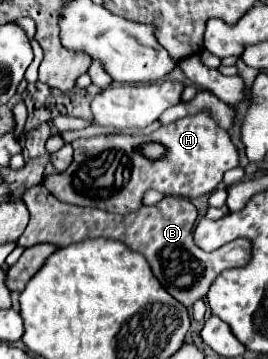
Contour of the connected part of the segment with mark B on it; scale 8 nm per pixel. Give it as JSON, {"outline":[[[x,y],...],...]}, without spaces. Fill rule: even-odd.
{"outline":[[[35,185],[23,193],[23,201],[31,213],[31,221],[23,235],[17,239],[19,247],[33,247],[39,243],[51,243],[57,247],[67,247],[85,239],[117,239],[125,243],[131,251],[141,253],[151,265],[153,275],[159,283],[185,307],[191,307],[197,299],[205,299],[207,287],[219,271],[229,267],[247,265],[251,259],[251,241],[235,239],[227,249],[217,249],[213,253],[201,251],[193,243],[193,225],[197,219],[197,209],[189,199],[163,197],[155,205],[141,205],[137,211],[127,215],[113,215],[109,211],[99,211],[93,207],[79,207],[59,201],[45,187]],[[183,203],[183,205],[181,205]]]}

